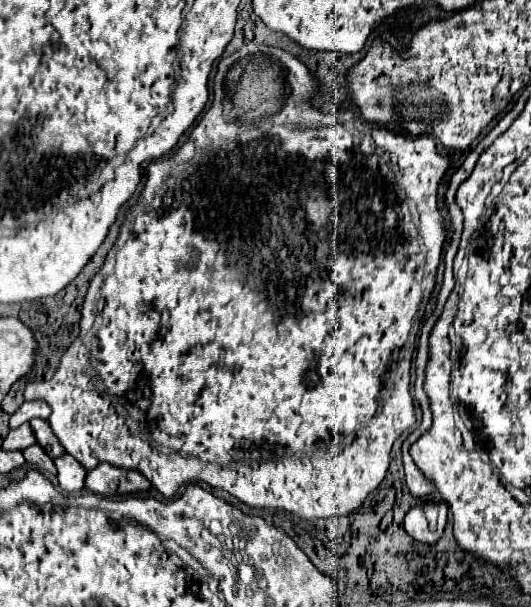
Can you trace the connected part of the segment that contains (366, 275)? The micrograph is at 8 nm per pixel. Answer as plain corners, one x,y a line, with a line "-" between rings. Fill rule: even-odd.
247,43
241,49
237,49
233,55
221,59
213,81
215,99
209,111
199,119
197,127
191,131
189,139
177,149
177,153
173,153
163,161
157,159
149,165
147,169
149,179
145,183
145,189
137,205
133,207
131,215
127,217
121,229
121,237
118,237
113,250
108,253
103,269
89,283
79,326
81,337
85,341
91,339
89,341
91,369
93,366
96,368
102,384
97,385
96,377
91,381
77,381
77,377
91,377
91,375
85,375
85,371
73,371
73,367
83,367
77,361
63,361
63,359
85,359
81,357
81,353
77,353
77,343
73,343
63,353
61,363
49,381
35,381
27,385
25,399
41,399
49,403
51,407
49,423
53,427
53,433
57,435
65,451
73,455
87,471
95,469
99,463
109,463
119,469
139,471
151,481
151,485
159,493
163,493
163,497
173,497
183,485
203,481
211,487
231,493
233,497
237,497
249,507
287,509
305,519
347,515
353,509
357,509
373,489
379,487
379,483
387,473
389,453
395,439
415,423
413,399
409,395
409,369
411,369
411,355
415,349
415,333
417,333
415,325
419,323
419,317
415,315
419,311
419,303
423,307
423,303
431,295
443,241
445,241
443,223
441,223
443,219
437,209
437,187
449,167
449,161
437,153
435,141
431,137
405,139
401,135
381,129
381,147
375,145
371,125
357,119
357,115
345,107
333,107
333,111
321,113
321,117
317,117
317,125
297,125
297,121
293,121
293,125
281,125
281,121
265,121
265,117
251,115
243,107
225,105
225,81
229,81
229,73
233,73
233,69
241,65
241,61
253,61
253,57
265,57
265,53
269,53
269,57
277,61
277,65
281,65
281,77
285,77
285,89
293,89
293,93
309,93
309,95
313,93
315,81
309,75
309,71
303,67
303,63
297,57
293,57
283,49
-
403,205
417,205
417,213
415,211
411,213
409,207
403,207
-
209,317
235,317
235,323
233,327
229,327
229,323
227,327
221,327
221,323
213,323
213,321
209,323
-
117,398
121,399
120,403
124,403
123,408
116,405
-
171,449
189,453
193,457
181,455

